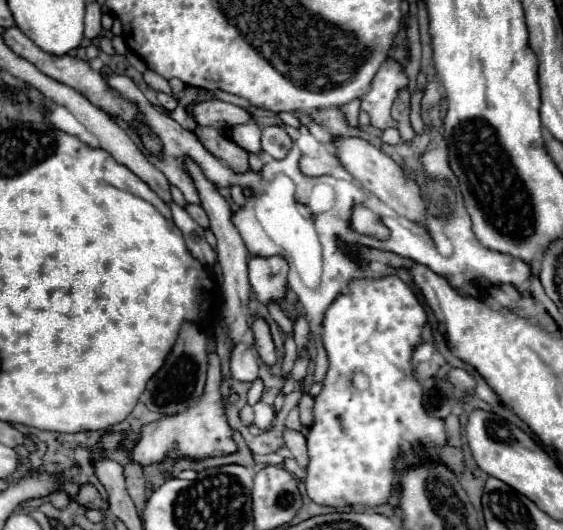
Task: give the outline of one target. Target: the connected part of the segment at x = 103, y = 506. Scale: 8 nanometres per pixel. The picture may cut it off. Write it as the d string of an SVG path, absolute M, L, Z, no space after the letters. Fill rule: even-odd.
M92 484L82 486L82 490L78 492L76 500L78 500L82 506L86 506L86 508L94 508L94 510L108 510L108 500L104 500Z

